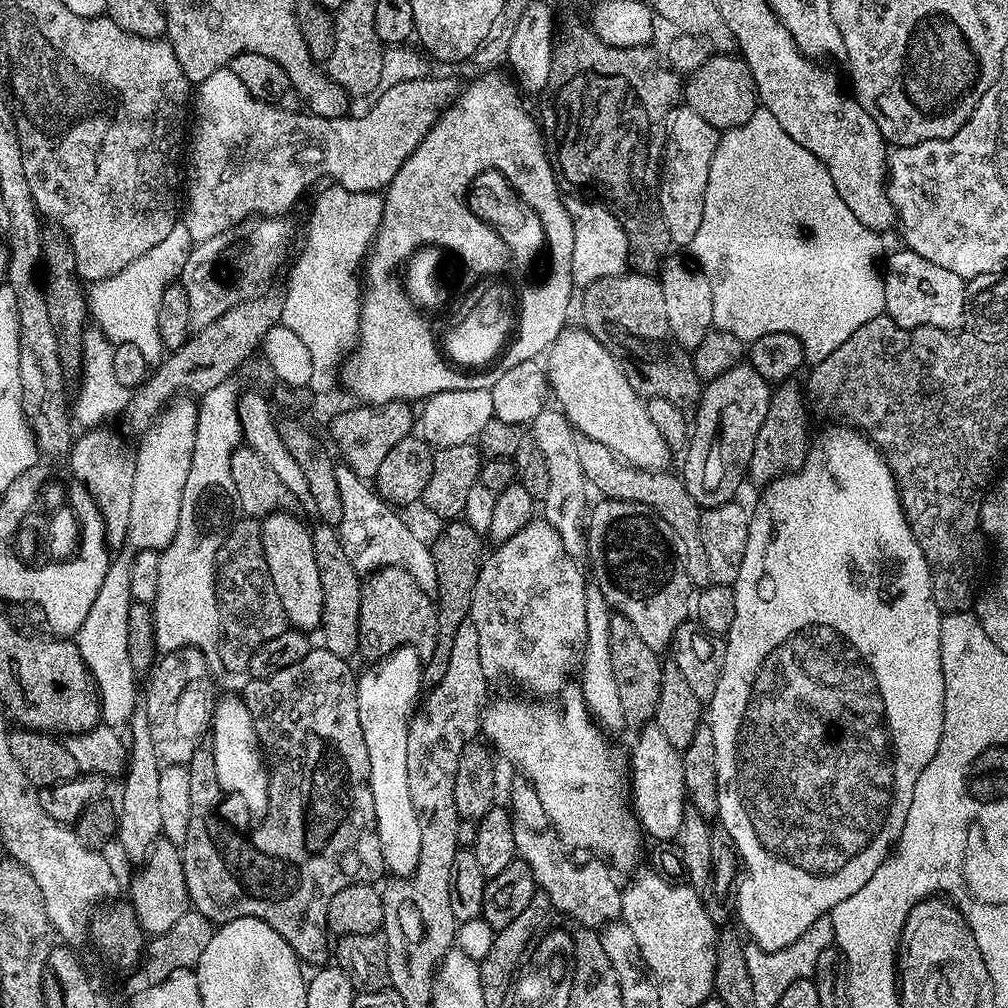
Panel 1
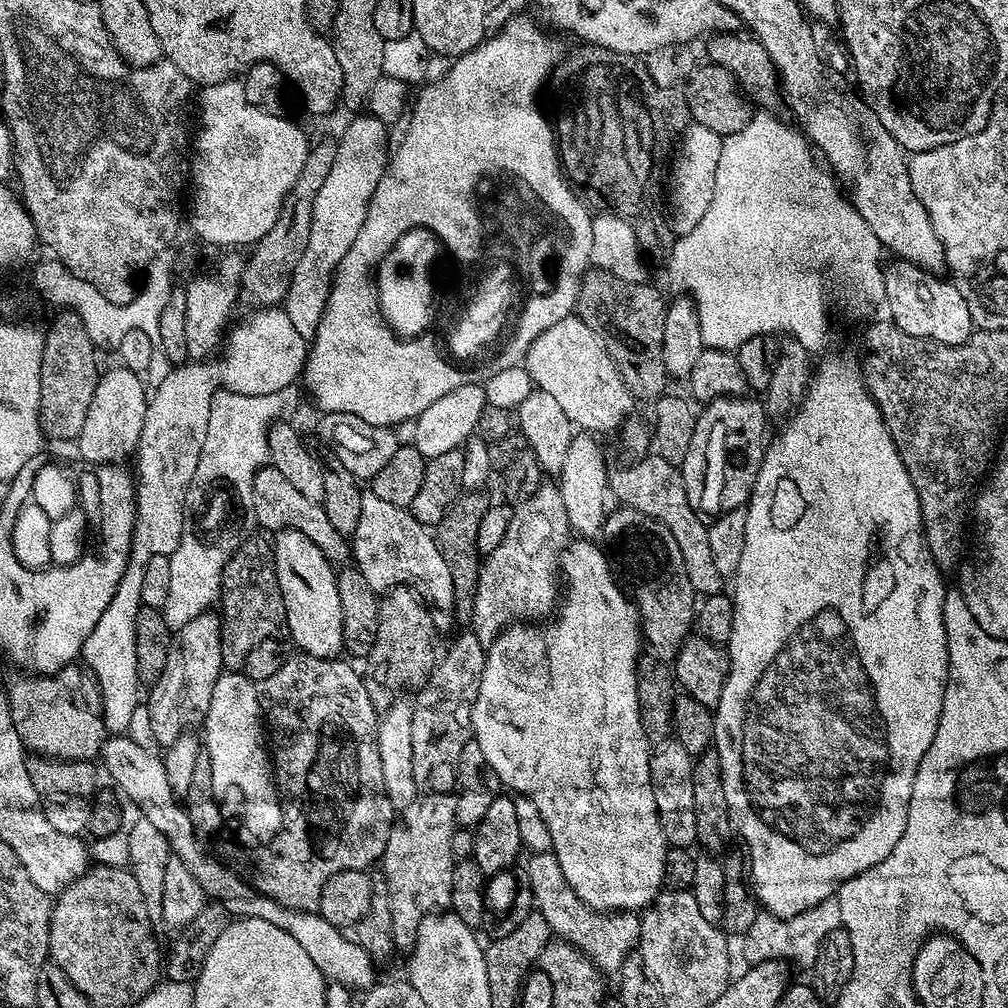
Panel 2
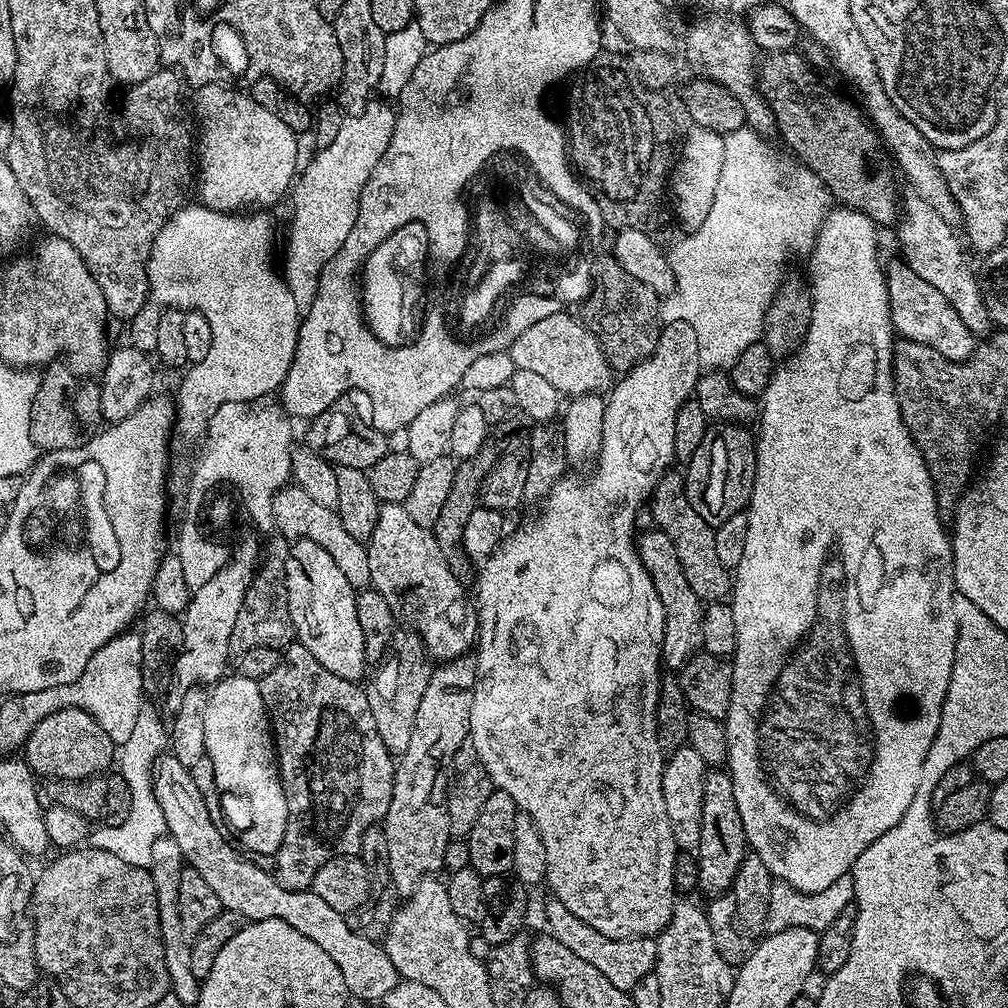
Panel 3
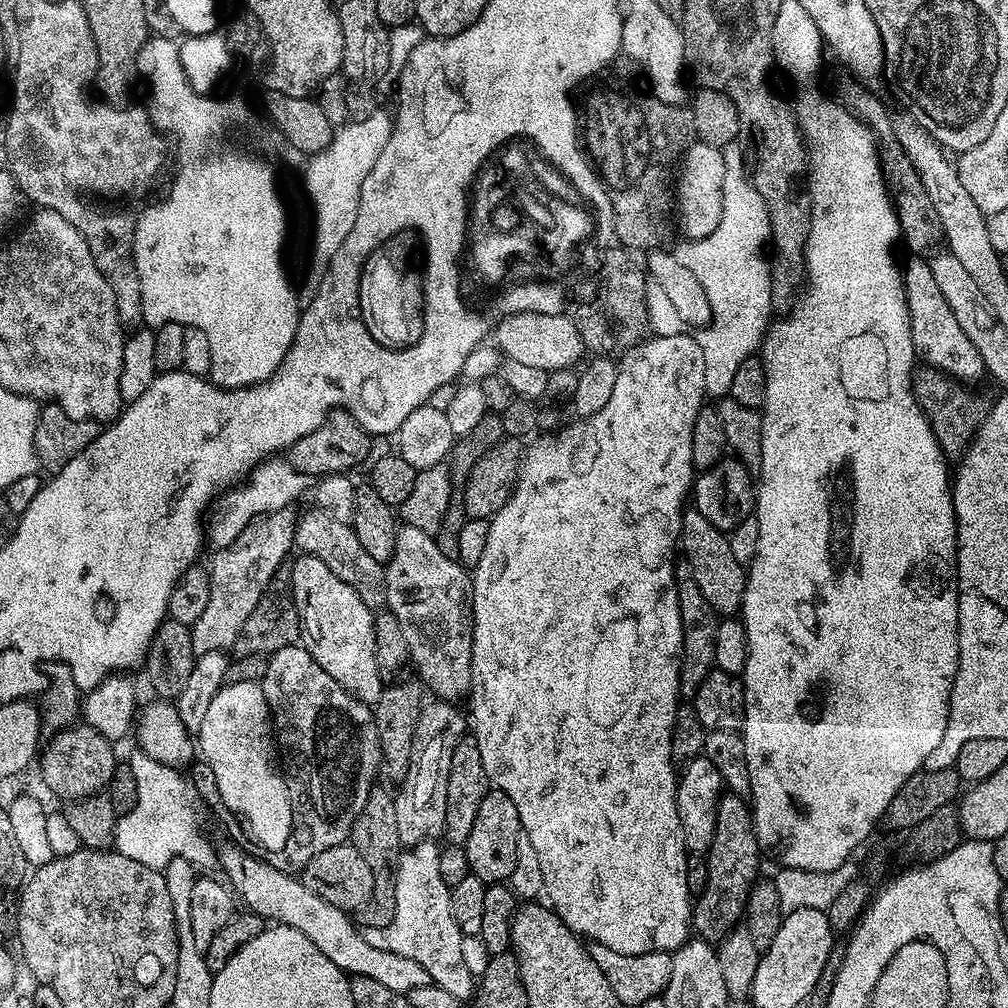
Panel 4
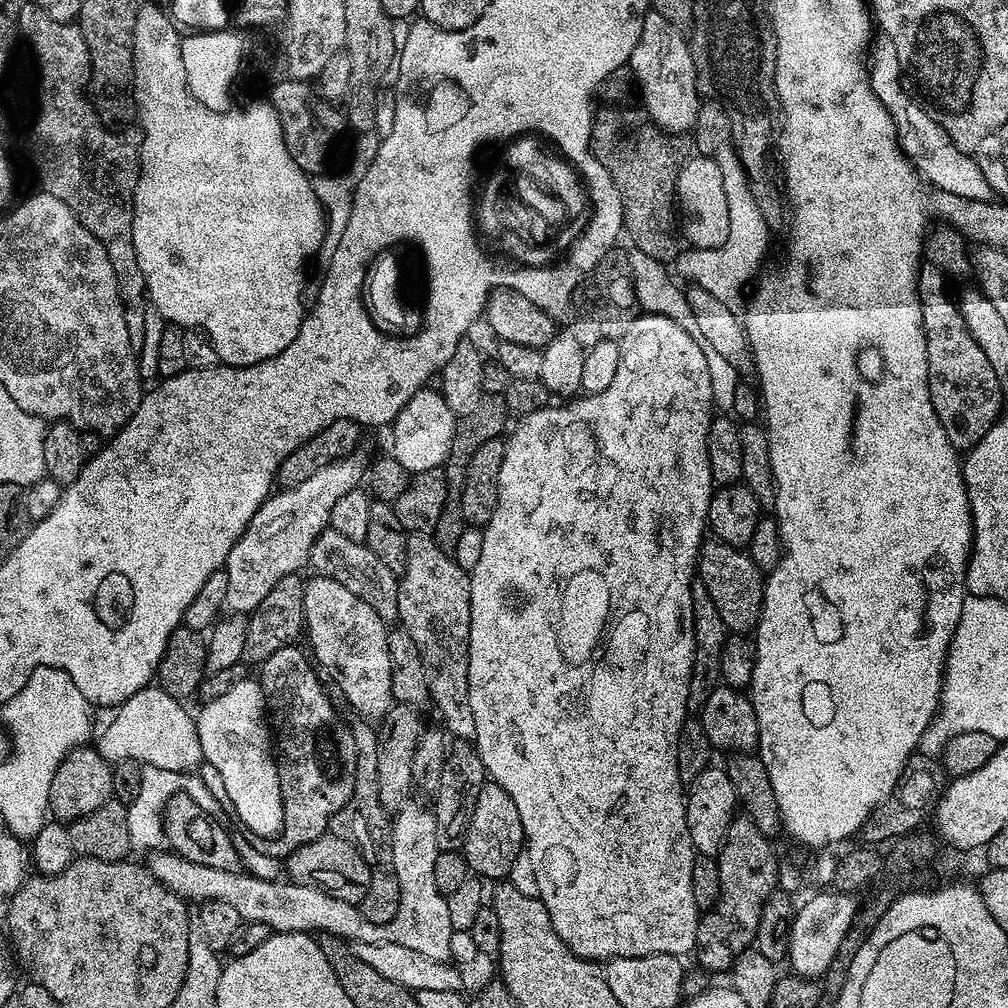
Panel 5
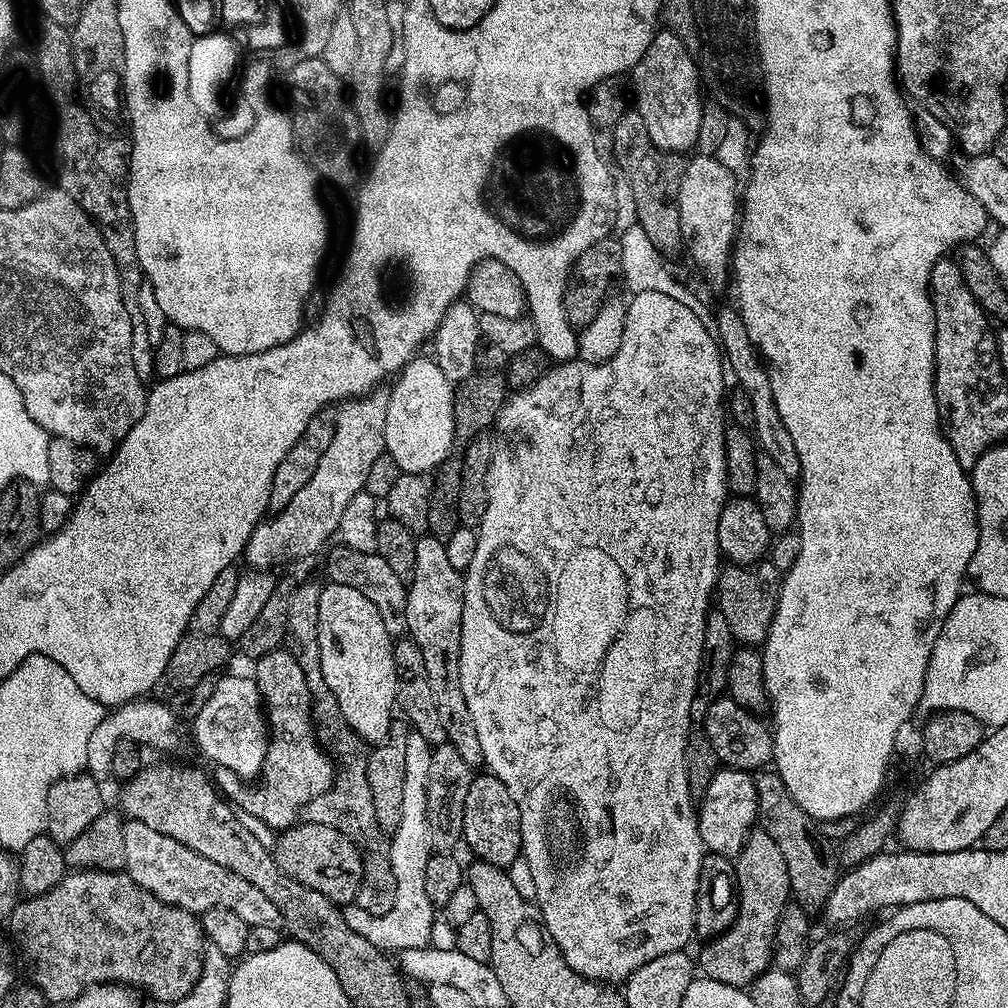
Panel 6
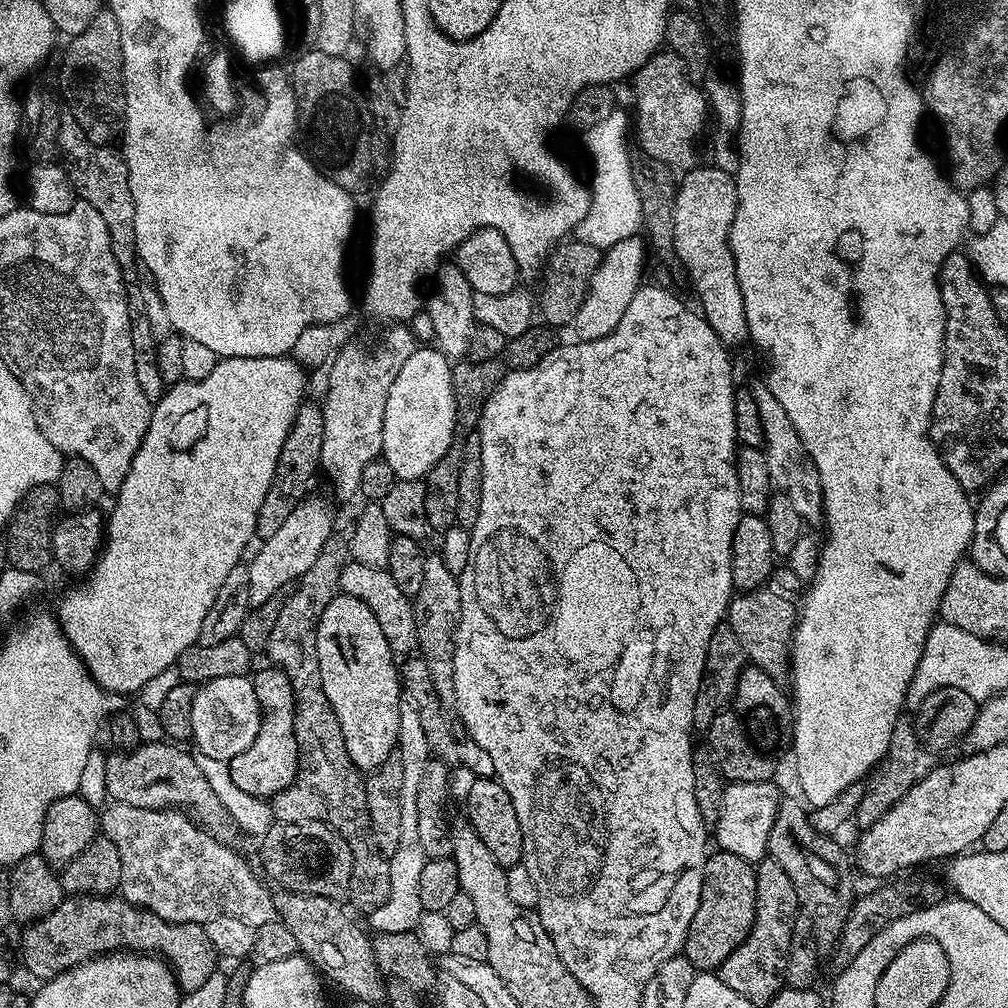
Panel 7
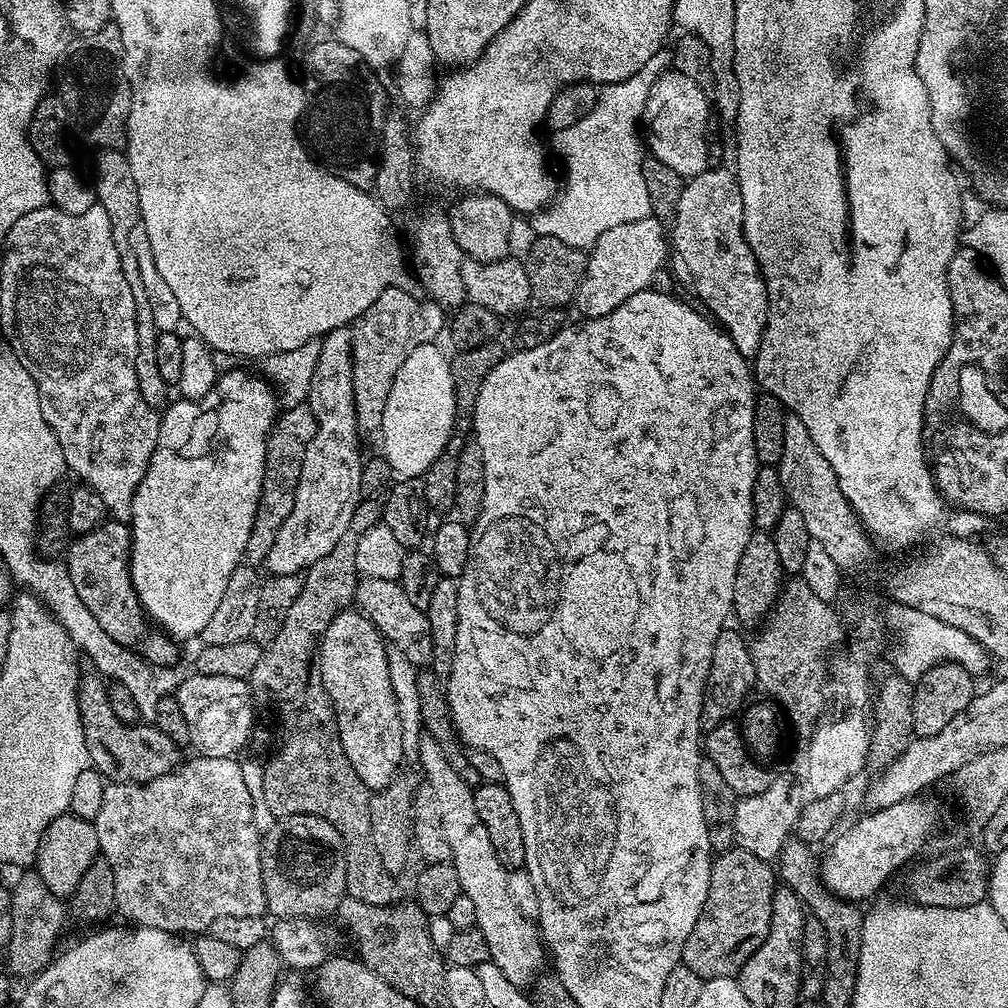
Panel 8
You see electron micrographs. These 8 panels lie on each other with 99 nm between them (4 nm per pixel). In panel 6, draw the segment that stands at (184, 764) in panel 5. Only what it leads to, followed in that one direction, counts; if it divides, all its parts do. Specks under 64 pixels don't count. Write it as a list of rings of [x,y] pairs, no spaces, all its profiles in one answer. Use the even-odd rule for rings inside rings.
[[[141,698],[131,700],[128,704],[113,707],[98,722],[94,734],[90,734],[90,742],[86,746],[86,772],[87,775],[96,777],[104,782],[112,776],[112,763],[114,762],[114,750],[120,745],[121,740],[135,740],[145,742],[152,740],[156,748],[164,752],[172,752],[180,744],[181,721],[167,703],[160,700],[148,700],[152,698]]]

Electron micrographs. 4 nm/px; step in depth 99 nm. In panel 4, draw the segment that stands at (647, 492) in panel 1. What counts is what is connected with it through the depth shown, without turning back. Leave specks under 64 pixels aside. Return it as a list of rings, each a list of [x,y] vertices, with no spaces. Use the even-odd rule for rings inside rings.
[[[688,510],[680,523],[678,548],[682,556],[684,552],[684,560],[688,563],[687,575],[691,576],[698,590],[702,590],[702,598],[706,598],[706,602],[710,602],[712,609],[721,617],[735,617],[740,611],[746,568],[741,557],[732,549],[731,539],[714,526],[714,522],[706,522],[700,512]]]

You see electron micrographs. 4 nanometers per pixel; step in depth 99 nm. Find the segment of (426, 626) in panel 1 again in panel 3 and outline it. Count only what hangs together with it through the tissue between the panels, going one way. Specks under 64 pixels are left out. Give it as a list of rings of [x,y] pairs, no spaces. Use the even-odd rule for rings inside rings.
[[[397,630],[392,635],[392,646],[387,656],[380,661],[372,676],[372,685],[367,685],[370,714],[374,714],[374,726],[378,726],[378,738],[382,738],[382,746],[391,752],[393,757],[403,757],[406,746],[410,746],[410,734],[414,731],[414,717],[418,715],[418,706],[422,702],[422,694],[426,694],[426,686],[432,677],[433,661],[424,648],[422,638],[411,630]]]

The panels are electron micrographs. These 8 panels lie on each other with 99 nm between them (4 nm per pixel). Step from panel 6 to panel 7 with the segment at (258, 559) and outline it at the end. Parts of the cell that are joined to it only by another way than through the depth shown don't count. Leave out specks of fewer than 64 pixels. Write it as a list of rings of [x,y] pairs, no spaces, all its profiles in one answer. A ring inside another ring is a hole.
[[[396,322],[384,332],[376,349],[349,342],[337,351],[328,372],[328,397],[322,400],[324,437],[319,465],[328,471],[332,488],[340,500],[348,500],[360,491],[362,470],[383,453],[382,426],[386,418],[386,398],[402,366],[414,354],[418,341],[404,322]]]

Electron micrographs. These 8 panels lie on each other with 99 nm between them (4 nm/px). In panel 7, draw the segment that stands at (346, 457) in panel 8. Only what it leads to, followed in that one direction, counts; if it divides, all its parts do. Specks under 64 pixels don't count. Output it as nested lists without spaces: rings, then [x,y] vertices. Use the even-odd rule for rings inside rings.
[[[315,494],[305,498],[290,514],[290,518],[286,518],[286,523],[269,540],[259,545],[261,548],[257,550],[256,557],[247,561],[250,574],[249,605],[255,606],[273,599],[299,580],[302,574],[306,574],[314,558],[318,558],[322,551],[322,546],[326,546],[326,538],[330,538],[333,530],[331,506],[326,501],[319,500]]]

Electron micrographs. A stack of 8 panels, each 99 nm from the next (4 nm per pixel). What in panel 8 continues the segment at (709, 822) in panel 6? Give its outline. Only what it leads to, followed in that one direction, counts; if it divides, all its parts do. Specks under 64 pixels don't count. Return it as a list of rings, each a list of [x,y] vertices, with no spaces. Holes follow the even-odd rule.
[[[780,775],[773,779],[770,786],[766,786],[766,790],[762,790],[762,794],[739,797],[734,810],[736,844],[758,858],[769,862],[775,861],[784,844],[796,831],[801,805],[802,797],[800,798],[795,782]]]

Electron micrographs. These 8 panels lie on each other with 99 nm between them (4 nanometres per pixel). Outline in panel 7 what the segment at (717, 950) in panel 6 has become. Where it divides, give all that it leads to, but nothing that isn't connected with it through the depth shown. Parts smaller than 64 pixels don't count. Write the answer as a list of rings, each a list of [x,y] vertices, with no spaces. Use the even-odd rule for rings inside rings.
[[[765,858],[755,865],[755,869],[754,926],[742,946],[738,946],[738,950],[734,950],[734,954],[722,962],[718,975],[722,982],[726,982],[726,986],[730,986],[730,990],[742,994],[742,998],[746,998],[753,1006],[766,1006],[785,987],[792,935],[801,910],[798,894],[794,894],[794,882],[790,882],[786,870],[782,870],[776,860]]]

